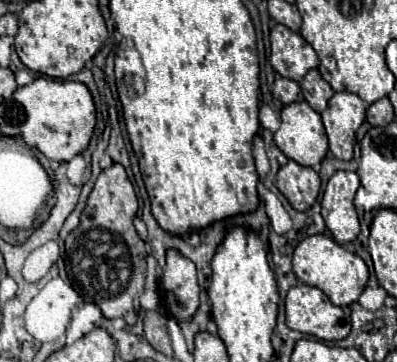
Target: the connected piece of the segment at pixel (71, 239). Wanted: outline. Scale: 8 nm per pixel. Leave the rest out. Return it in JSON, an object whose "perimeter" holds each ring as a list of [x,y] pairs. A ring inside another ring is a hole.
{"perimeter":[[[114,164],[98,176],[80,226],[66,238],[66,272],[72,288],[84,302],[96,304],[106,318],[122,318],[128,326],[134,326],[138,320],[146,280],[146,248],[132,224],[136,212],[138,198],[134,186],[126,170]]]}

